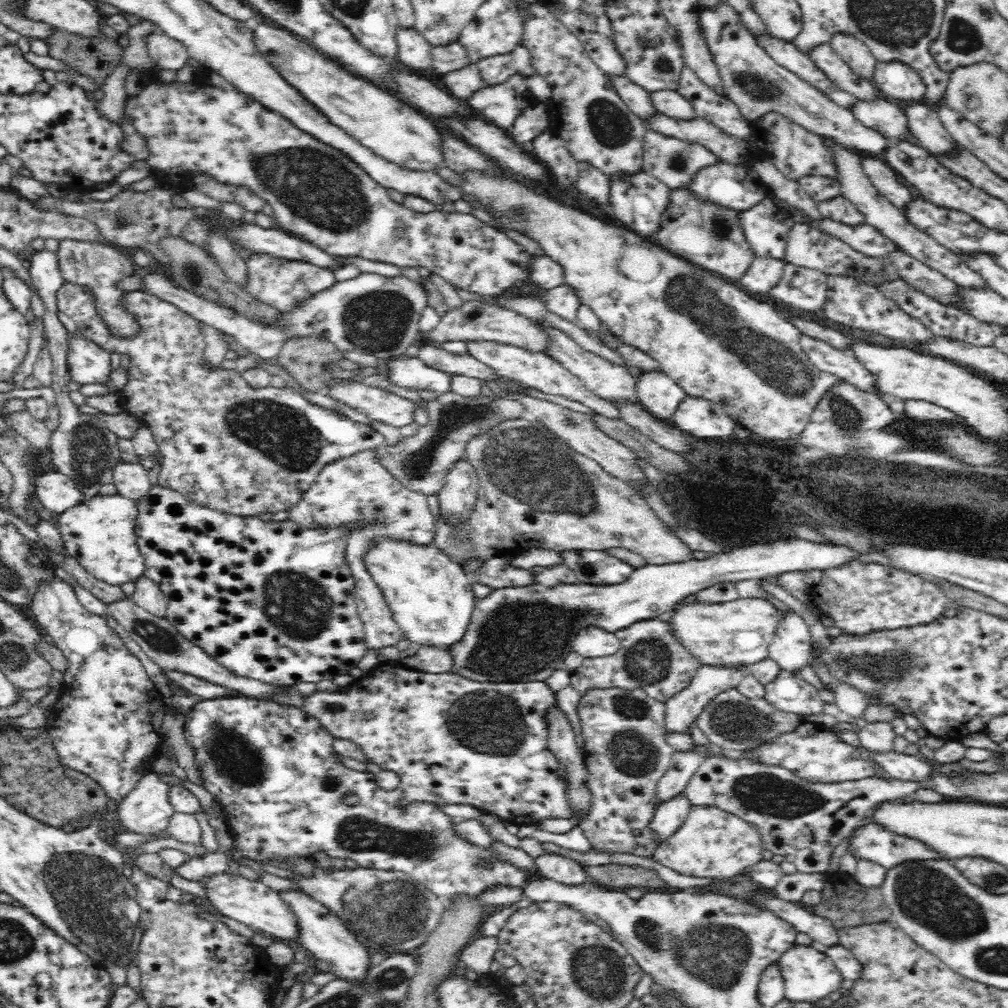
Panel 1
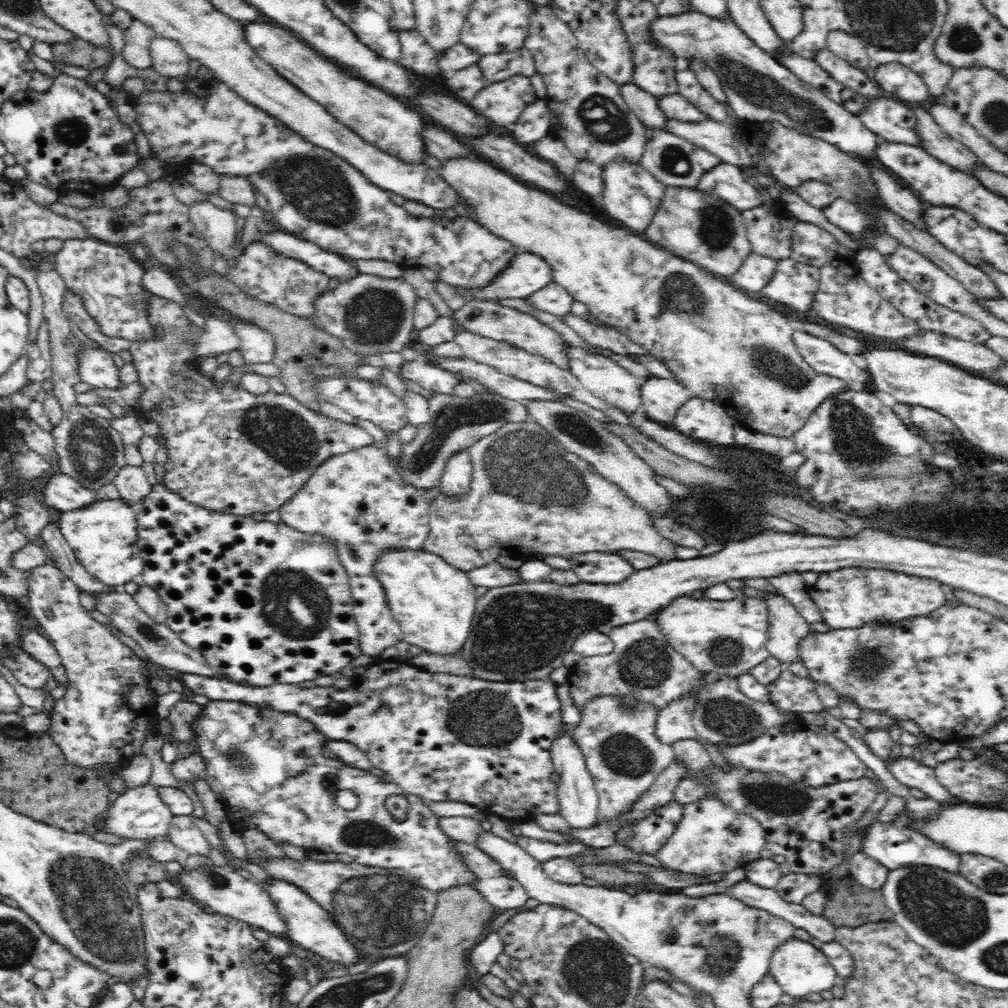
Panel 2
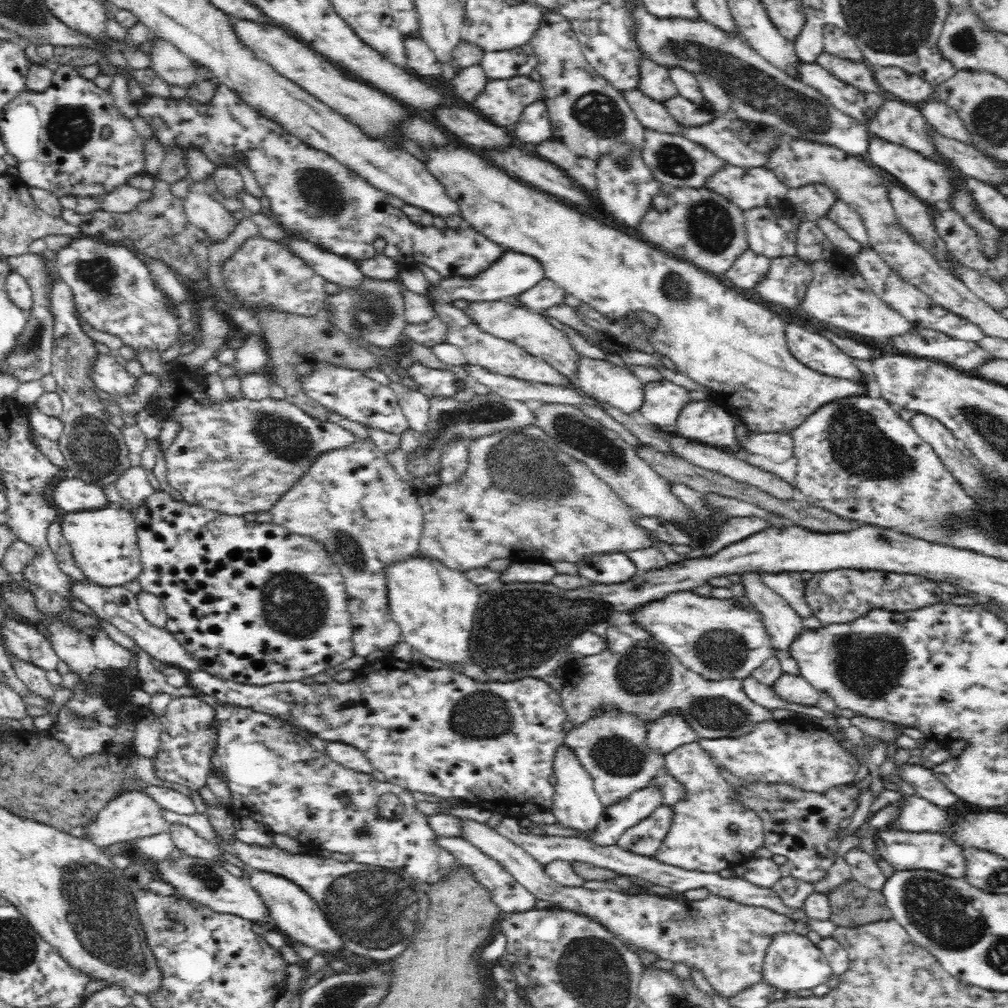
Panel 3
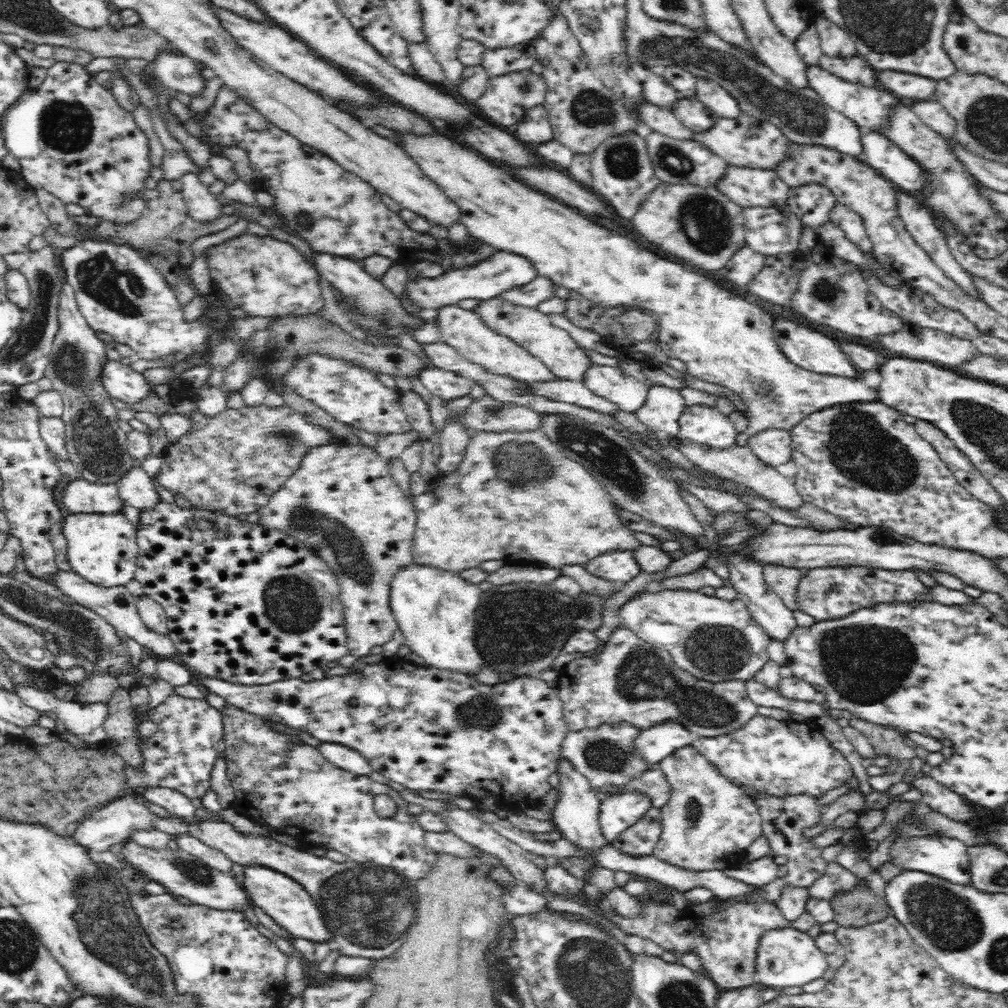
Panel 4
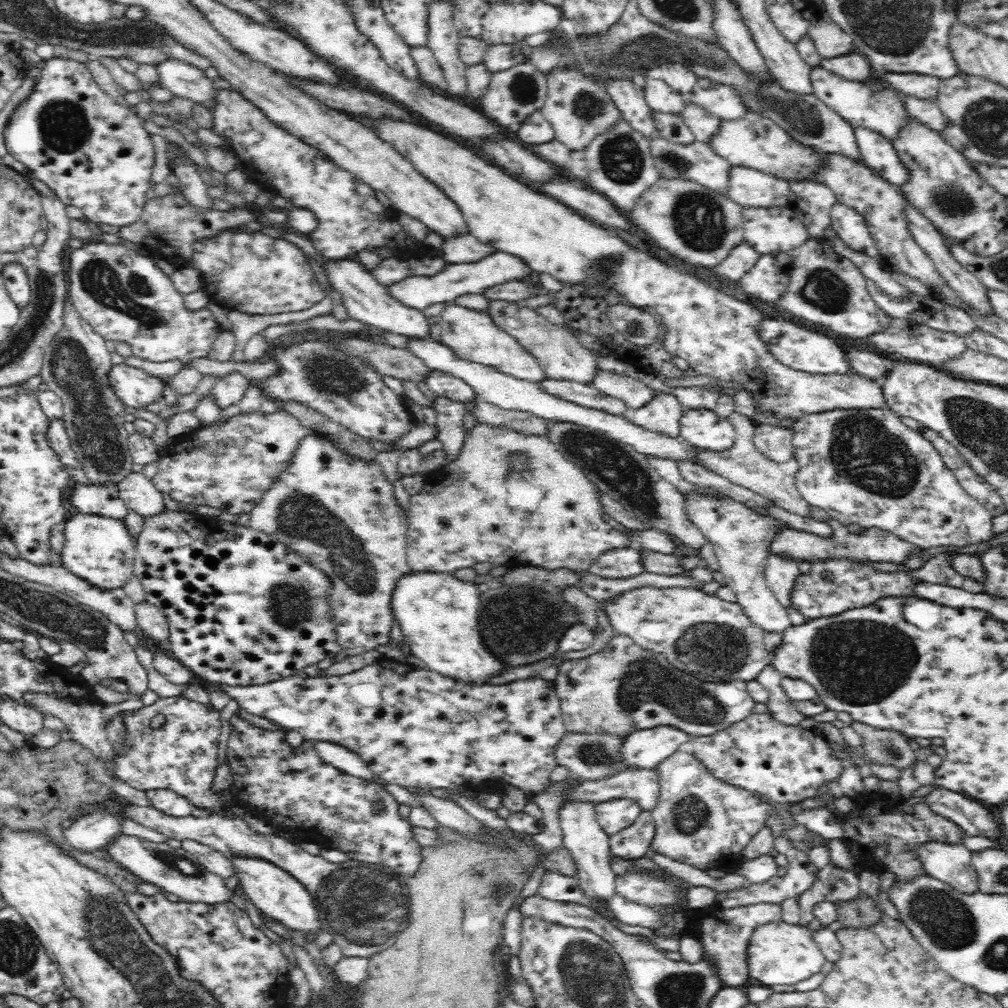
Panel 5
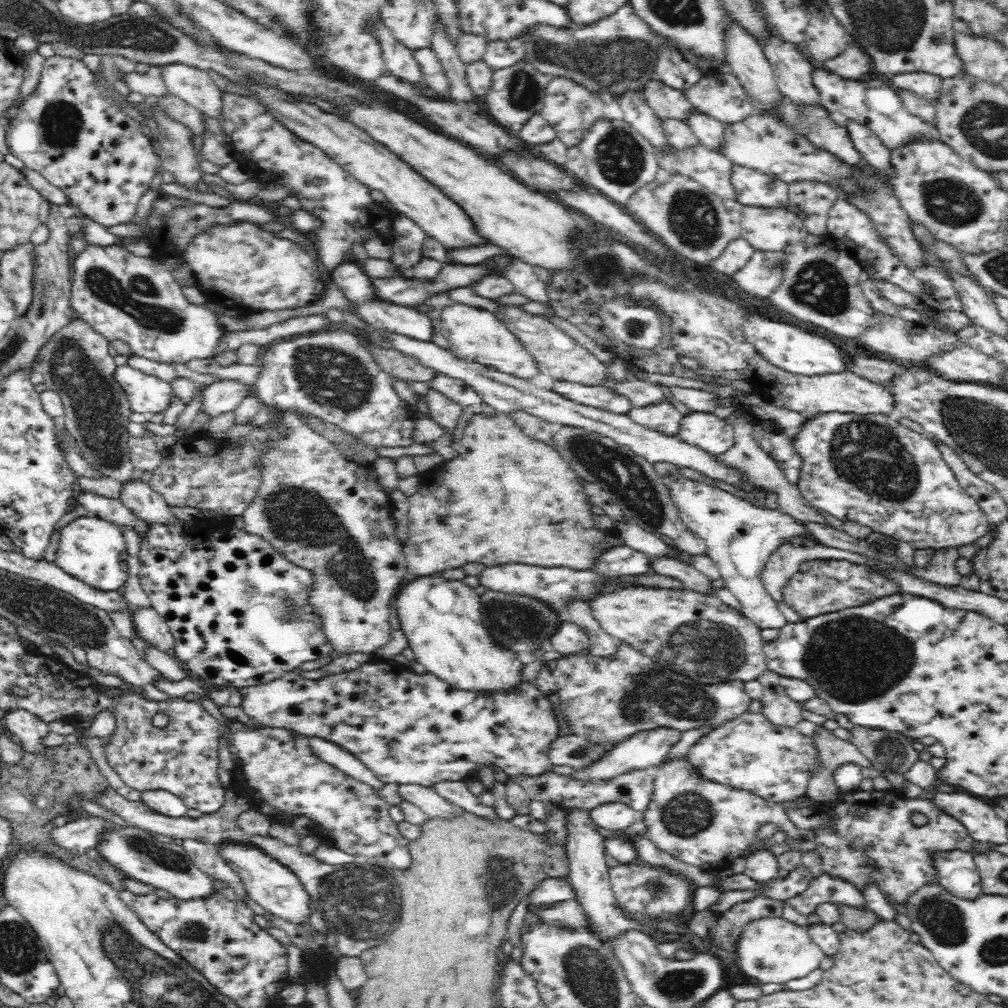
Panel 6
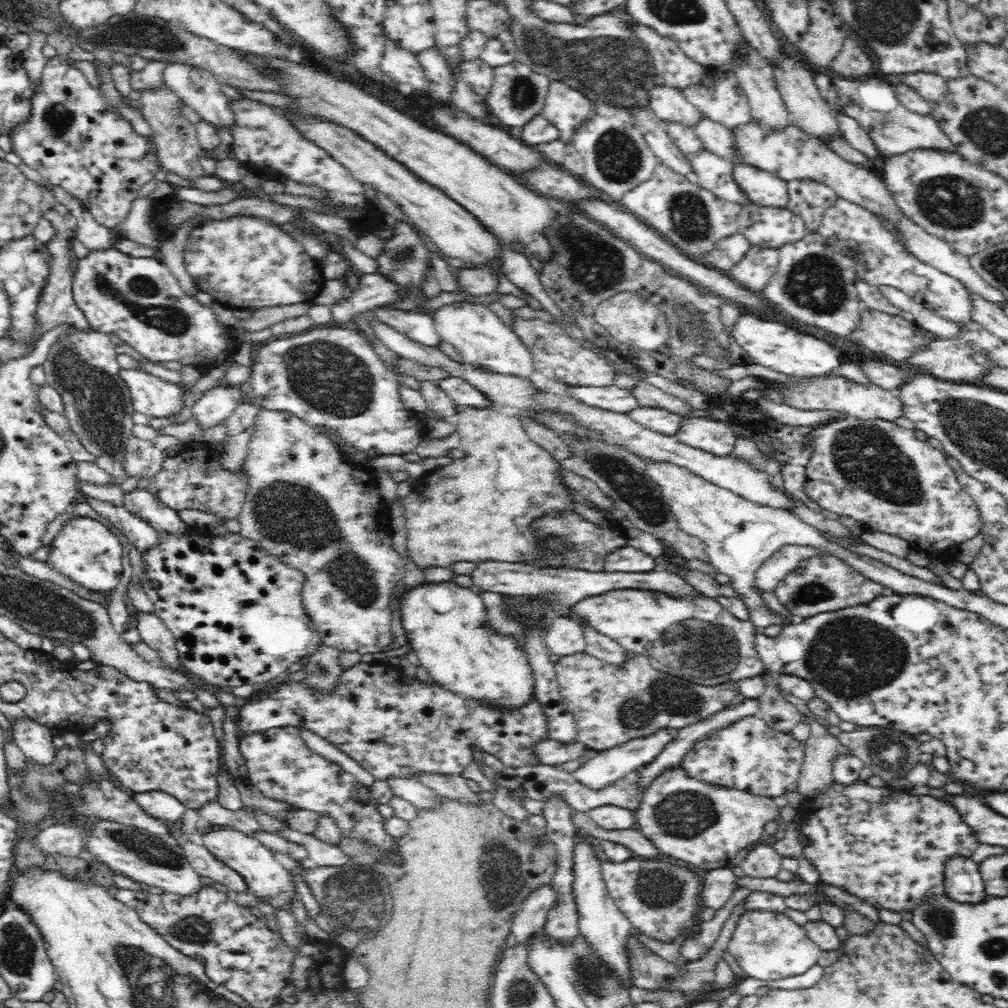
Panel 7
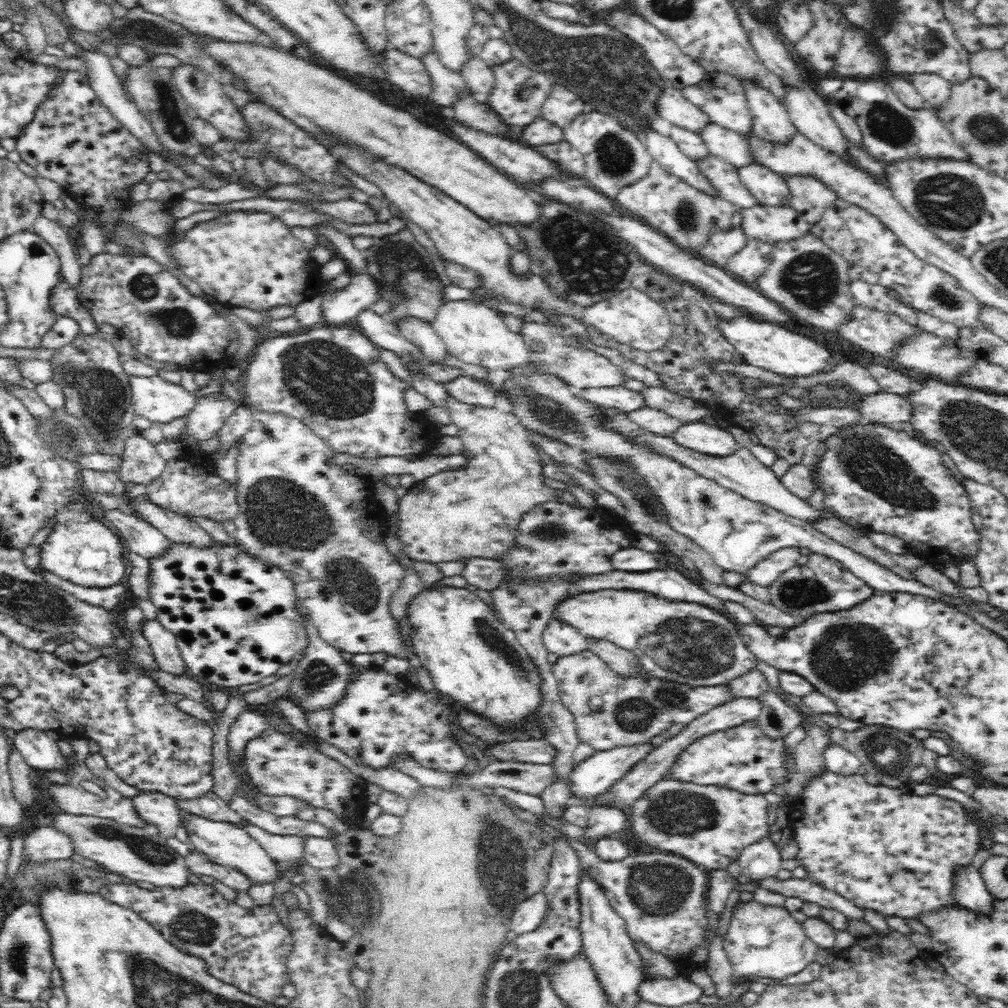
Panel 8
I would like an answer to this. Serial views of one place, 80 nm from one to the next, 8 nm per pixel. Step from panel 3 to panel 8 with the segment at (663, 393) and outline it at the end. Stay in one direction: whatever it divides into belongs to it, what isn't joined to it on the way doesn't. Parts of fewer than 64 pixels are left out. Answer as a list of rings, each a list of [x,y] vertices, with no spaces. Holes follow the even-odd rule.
[[[648,406],[629,412],[628,419],[637,424],[642,432],[650,432],[656,436],[671,437],[682,426],[679,420],[668,416],[664,411]]]

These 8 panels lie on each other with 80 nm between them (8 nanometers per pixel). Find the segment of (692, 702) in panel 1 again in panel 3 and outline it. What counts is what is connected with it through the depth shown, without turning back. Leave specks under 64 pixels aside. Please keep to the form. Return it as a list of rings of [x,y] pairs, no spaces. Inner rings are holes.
[[[666,714],[651,723],[643,745],[654,754],[670,754],[676,748],[697,742],[698,739],[698,735],[681,716]]]

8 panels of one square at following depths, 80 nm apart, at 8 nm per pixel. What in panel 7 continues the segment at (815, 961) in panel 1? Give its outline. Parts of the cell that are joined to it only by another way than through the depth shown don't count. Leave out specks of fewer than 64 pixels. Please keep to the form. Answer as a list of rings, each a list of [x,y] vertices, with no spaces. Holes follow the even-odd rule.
[[[745,909],[727,941],[725,951],[736,960],[736,964],[740,966],[740,970],[744,972],[745,976],[765,981],[778,980],[806,972],[817,964],[822,951],[817,944],[810,940],[802,925],[795,924],[786,913],[766,909]]]

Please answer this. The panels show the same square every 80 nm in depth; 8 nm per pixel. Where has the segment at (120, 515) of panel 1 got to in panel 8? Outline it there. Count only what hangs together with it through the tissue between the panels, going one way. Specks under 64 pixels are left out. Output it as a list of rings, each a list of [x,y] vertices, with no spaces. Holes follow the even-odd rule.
[[[58,510],[58,514],[60,520],[52,522],[52,532],[39,545],[38,567],[86,588],[106,588],[122,582],[126,564],[124,554],[120,554],[125,552],[120,538],[100,520],[88,517],[88,522],[78,519],[78,522],[62,524],[63,511]]]

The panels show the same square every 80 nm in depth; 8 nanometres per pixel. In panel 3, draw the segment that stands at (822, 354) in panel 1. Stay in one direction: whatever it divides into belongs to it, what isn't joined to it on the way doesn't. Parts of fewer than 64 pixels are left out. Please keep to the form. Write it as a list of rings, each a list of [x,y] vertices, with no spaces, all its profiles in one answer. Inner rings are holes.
[[[787,322],[784,326],[784,339],[790,354],[807,368],[827,376],[862,381],[863,375],[852,358],[841,352],[834,342],[830,342],[822,334],[809,332],[794,322]]]

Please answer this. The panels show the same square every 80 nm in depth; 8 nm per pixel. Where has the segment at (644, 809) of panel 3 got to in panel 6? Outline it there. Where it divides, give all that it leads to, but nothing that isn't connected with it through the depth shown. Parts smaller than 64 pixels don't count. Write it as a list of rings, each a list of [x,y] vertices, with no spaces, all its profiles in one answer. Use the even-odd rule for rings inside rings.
[[[621,803],[602,804],[590,812],[590,820],[606,830],[630,829],[638,816],[632,808]]]

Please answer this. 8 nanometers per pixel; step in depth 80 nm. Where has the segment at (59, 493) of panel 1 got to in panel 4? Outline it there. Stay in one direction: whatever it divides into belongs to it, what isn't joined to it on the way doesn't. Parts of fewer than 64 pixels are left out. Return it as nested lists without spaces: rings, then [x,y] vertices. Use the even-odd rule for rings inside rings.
[[[74,478],[66,484],[62,504],[68,514],[123,514],[124,510],[116,483],[92,484],[84,478]]]

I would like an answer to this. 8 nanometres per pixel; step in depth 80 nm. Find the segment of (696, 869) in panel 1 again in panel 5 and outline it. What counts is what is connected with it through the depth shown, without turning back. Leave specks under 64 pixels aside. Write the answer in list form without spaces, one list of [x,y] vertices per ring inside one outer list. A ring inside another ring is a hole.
[[[680,748],[655,769],[658,773],[660,792],[656,806],[650,811],[650,817],[654,821],[651,848],[678,862],[704,870],[736,868],[743,861],[740,854],[742,849],[750,843],[754,835],[766,826],[771,818],[771,813],[777,812],[772,804],[768,804],[760,796],[754,796],[750,792],[714,779],[711,774],[708,775],[688,748]]]

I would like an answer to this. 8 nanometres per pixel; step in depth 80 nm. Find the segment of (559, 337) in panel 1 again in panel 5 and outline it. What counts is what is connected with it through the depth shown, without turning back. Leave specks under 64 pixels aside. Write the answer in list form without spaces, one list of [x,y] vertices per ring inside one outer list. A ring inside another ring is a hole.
[[[603,370],[596,376],[591,385],[604,394],[622,399],[628,409],[646,406],[657,392],[630,376],[620,376]]]

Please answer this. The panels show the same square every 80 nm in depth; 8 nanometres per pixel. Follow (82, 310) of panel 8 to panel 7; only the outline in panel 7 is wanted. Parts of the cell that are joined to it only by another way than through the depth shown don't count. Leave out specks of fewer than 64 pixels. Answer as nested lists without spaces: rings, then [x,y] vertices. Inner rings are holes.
[[[48,208],[46,212],[44,212],[43,217],[48,219],[54,227],[56,227],[56,238],[54,240],[50,240],[48,242],[48,251],[50,251],[50,255],[52,255],[52,260],[50,260],[50,280],[48,280],[48,286],[44,288],[44,292],[42,292],[43,296],[41,297],[41,304],[39,305],[39,324],[41,324],[41,332],[39,333],[39,337],[44,334],[44,332],[48,332],[48,330],[52,330],[54,326],[58,326],[58,324],[62,324],[62,322],[66,322],[67,324],[72,324],[74,328],[80,330],[82,332],[92,332],[91,325],[88,323],[86,319],[85,313],[76,305],[75,298],[73,295],[73,277],[69,273],[69,266],[73,264],[75,261],[70,261],[70,258],[73,257],[71,251],[71,238],[72,234],[66,227],[64,223],[64,219],[58,211],[54,208]]]

